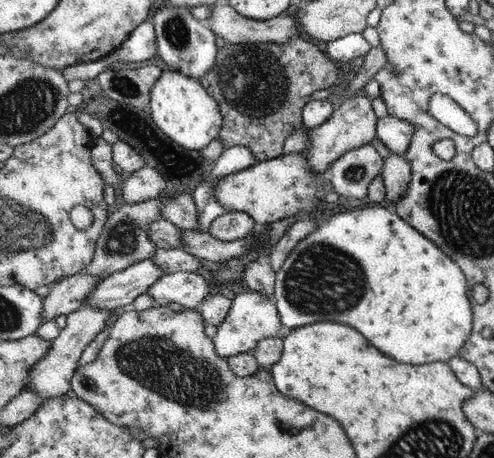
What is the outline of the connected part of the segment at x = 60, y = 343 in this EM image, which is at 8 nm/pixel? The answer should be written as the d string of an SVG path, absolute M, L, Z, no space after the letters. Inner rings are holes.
M90 306L81 307L79 311L72 312L67 319L66 328L61 330L60 336L51 341L51 349L31 368L27 376L25 390L33 391L44 399L62 397L70 394L71 379L77 370L78 362L86 347L96 338L97 334L104 330L110 311L92 309Z

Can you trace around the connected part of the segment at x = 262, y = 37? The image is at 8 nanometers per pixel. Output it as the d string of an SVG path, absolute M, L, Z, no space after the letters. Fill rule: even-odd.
M214 4L210 17L212 32L232 44L286 44L294 36L300 36L302 28L293 15L278 15L270 20L252 20L236 12L228 4Z

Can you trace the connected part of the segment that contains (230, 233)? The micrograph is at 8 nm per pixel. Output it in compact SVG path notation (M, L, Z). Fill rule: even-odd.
M227 211L210 224L208 231L218 240L230 242L244 239L257 227L255 220L246 212Z

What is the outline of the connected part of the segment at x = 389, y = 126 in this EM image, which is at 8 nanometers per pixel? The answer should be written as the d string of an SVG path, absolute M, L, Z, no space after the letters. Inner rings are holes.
M389 114L377 119L376 136L390 150L390 154L403 156L414 136L414 126Z

